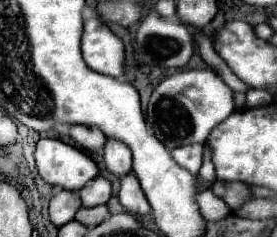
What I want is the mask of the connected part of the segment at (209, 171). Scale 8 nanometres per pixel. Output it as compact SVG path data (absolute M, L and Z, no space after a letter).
M205 143L205 155L203 155L203 167L199 171L201 179L205 183L213 183L215 181L215 171L213 171L213 161L211 161L211 147Z

